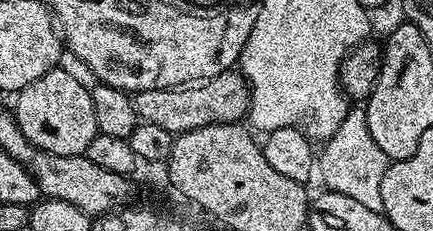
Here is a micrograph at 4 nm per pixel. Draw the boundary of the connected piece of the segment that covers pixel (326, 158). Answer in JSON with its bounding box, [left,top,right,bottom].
[318,107,389,212]

